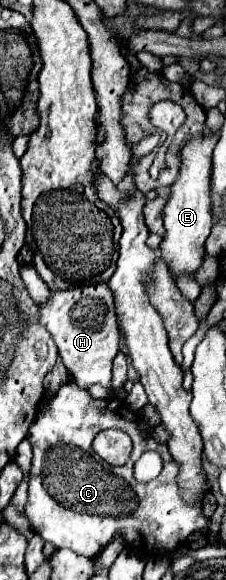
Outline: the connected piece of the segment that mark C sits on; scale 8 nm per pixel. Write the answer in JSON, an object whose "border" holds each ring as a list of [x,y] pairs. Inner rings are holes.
{"border":[[[65,384],[59,388],[55,398],[51,400],[51,406],[47,414],[37,416],[37,420],[29,428],[27,440],[33,446],[33,468],[31,468],[31,480],[29,480],[29,502],[25,506],[25,514],[33,526],[33,532],[37,532],[45,542],[51,542],[55,548],[69,548],[81,556],[93,558],[97,556],[109,540],[113,540],[115,534],[121,534],[127,548],[133,548],[141,558],[149,560],[165,552],[173,552],[181,548],[187,538],[197,530],[209,528],[209,518],[203,514],[203,502],[185,502],[181,496],[179,484],[177,484],[177,472],[179,464],[171,460],[171,456],[163,456],[163,470],[157,478],[151,482],[137,482],[133,476],[133,464],[141,454],[147,450],[155,450],[155,440],[143,432],[137,430],[137,424],[133,422],[133,416],[129,414],[129,408],[113,398],[113,400],[93,400],[85,390],[77,388],[77,384]],[[107,428],[119,428],[125,430],[133,440],[133,454],[131,460],[121,466],[113,468],[105,460],[101,460],[93,448],[93,438]]]}

